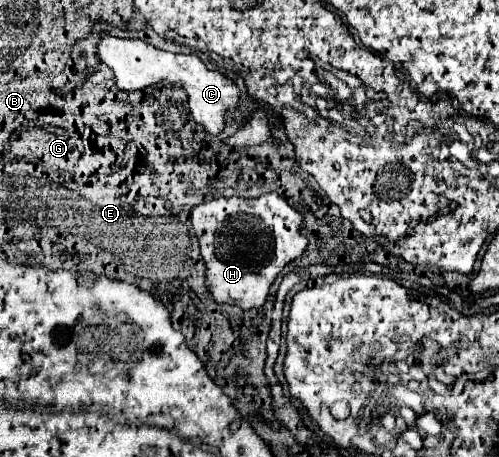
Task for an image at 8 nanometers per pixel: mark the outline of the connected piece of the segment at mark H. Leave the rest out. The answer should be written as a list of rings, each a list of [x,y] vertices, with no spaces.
[[[275,192],[259,198],[213,198],[191,210],[205,262],[205,286],[215,302],[227,302],[241,310],[263,306],[269,286],[285,264],[303,254],[307,238],[299,234],[303,216]]]

